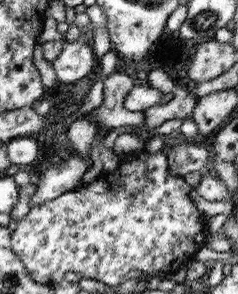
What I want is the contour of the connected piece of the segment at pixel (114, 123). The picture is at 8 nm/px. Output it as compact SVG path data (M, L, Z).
M112 72L103 81L103 100L101 105L95 109L90 117L95 122L100 122L111 128L131 127L136 133L141 132L144 119L136 121L136 113L122 109L124 96L135 86L137 80L126 74Z

